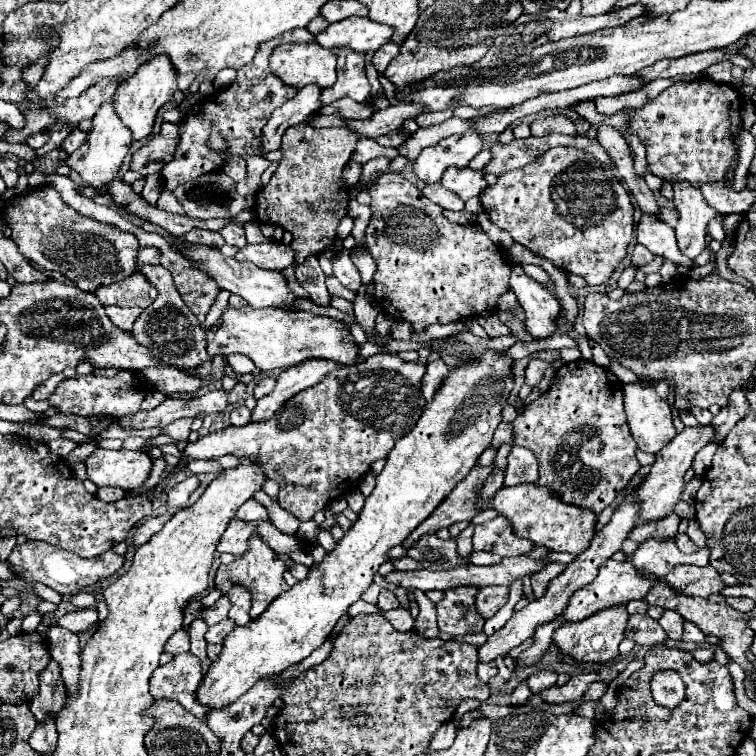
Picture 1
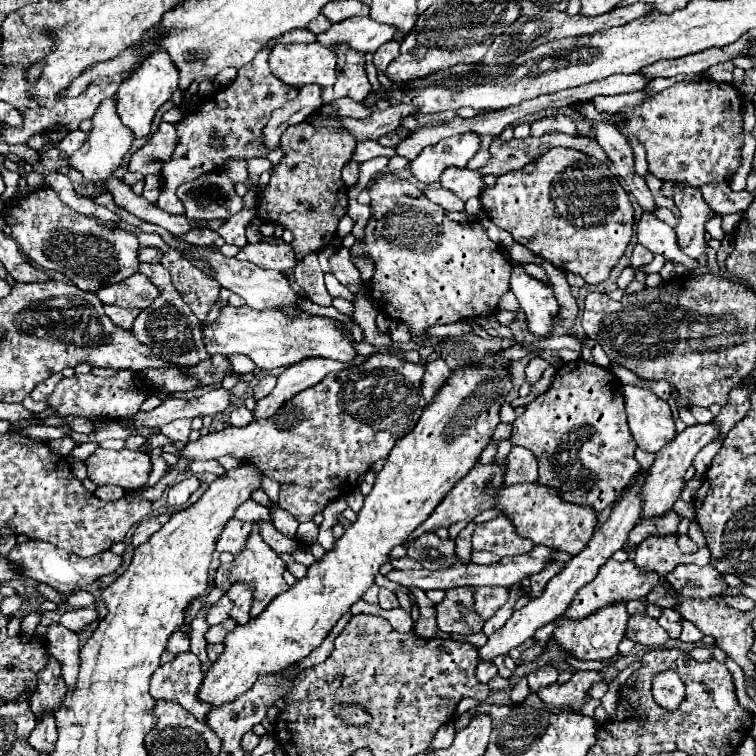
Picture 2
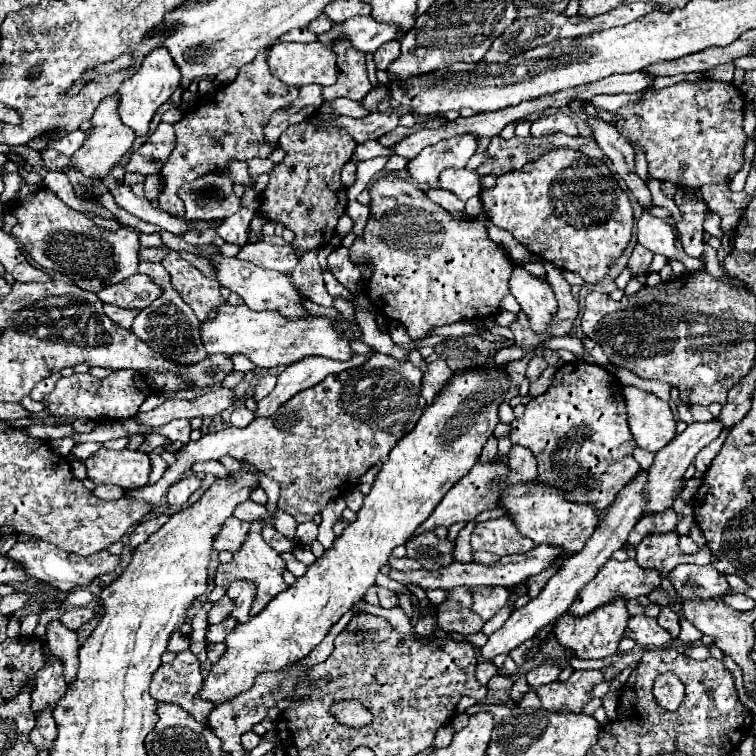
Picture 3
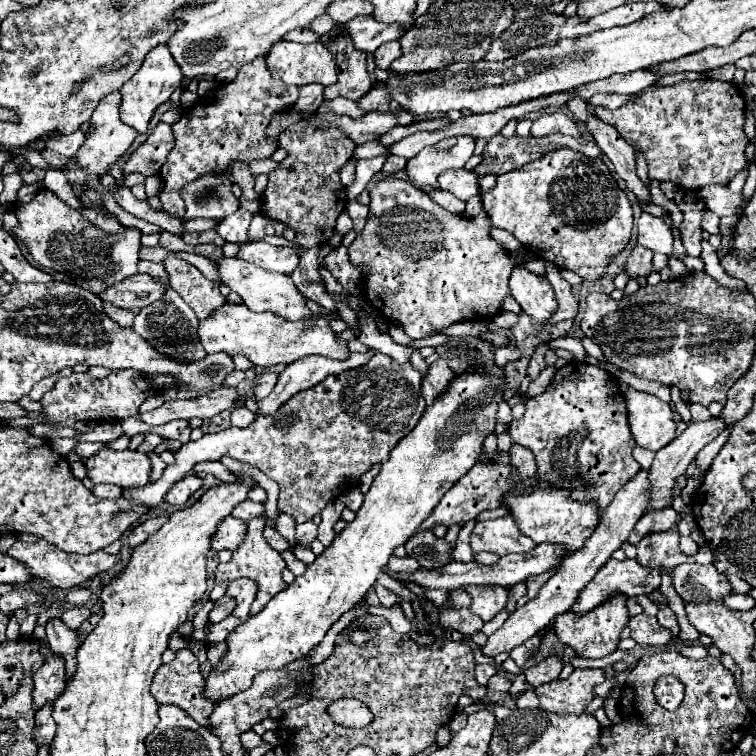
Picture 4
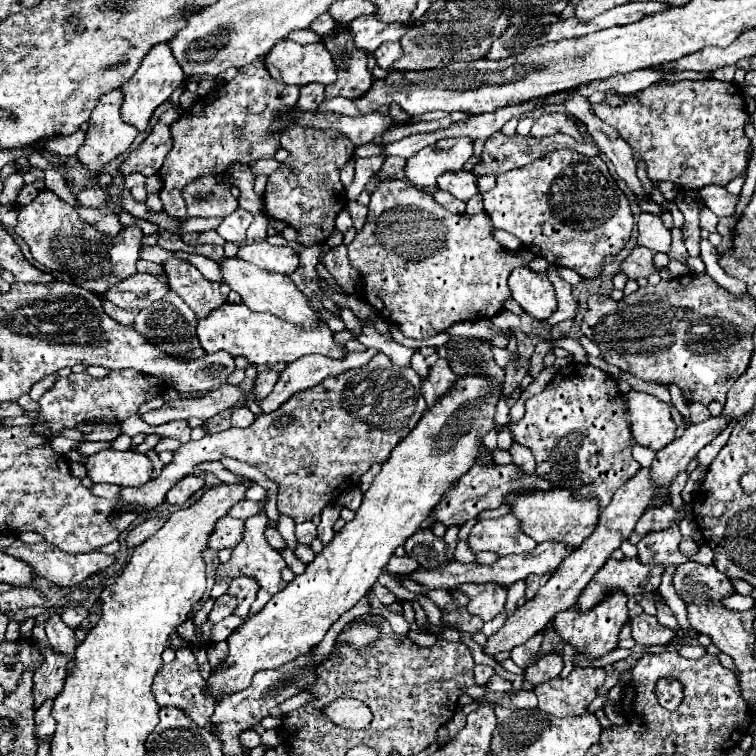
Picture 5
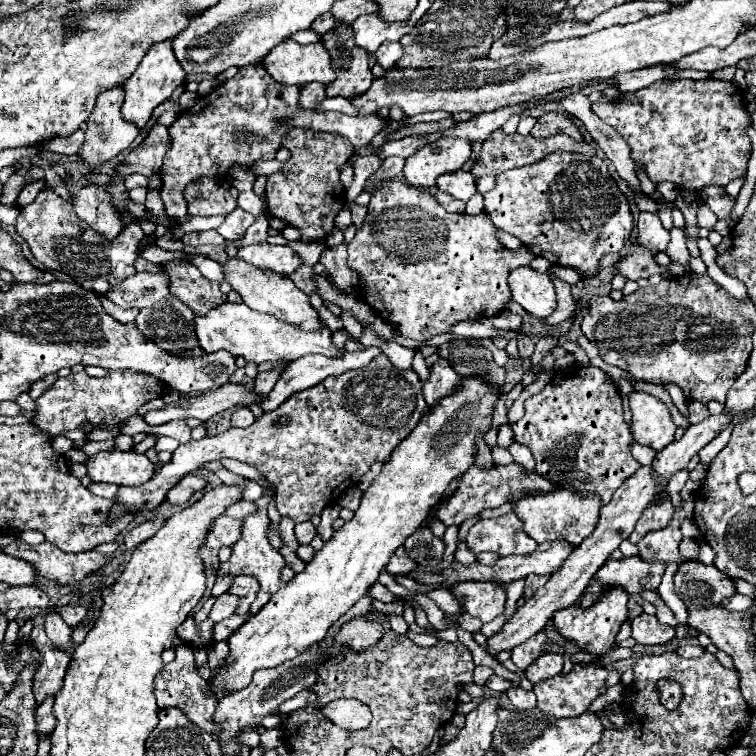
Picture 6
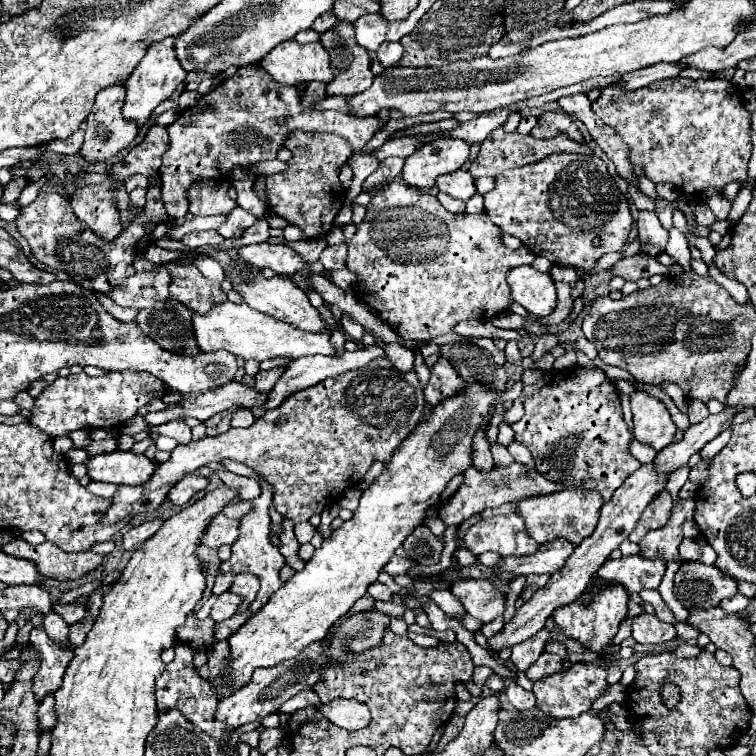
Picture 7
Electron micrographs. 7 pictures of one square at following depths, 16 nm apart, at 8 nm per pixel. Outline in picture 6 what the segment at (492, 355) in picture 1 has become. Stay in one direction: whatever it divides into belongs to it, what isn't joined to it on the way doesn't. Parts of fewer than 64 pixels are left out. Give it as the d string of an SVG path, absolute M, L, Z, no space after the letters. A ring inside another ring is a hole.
M468 378L452 396L442 398L432 406L430 414L408 434L392 452L380 476L362 494L360 506L350 522L334 530L332 538L314 552L304 572L294 574L272 600L254 616L250 616L230 638L228 670L222 670L210 680L212 690L240 690L250 684L254 670L274 668L296 658L310 644L324 640L328 628L346 614L356 600L378 580L378 574L394 556L394 550L426 520L428 512L442 500L450 480L462 476L474 464L476 432L488 432L492 410L498 400L498 390L490 384Z

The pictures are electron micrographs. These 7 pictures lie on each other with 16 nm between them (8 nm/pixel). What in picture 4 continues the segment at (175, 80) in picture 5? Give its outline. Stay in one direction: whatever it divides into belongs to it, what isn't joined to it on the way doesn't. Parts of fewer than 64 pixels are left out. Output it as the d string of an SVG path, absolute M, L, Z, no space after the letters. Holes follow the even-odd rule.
M160 44L156 48L152 48L152 52L148 52L148 56L144 58L142 66L138 68L138 72L128 80L124 82L124 86L120 88L122 92L122 104L120 104L120 118L136 128L140 134L148 130L148 122L154 114L154 110L166 102L170 98L170 94L180 86L180 78L182 78L182 72L180 72L180 66L172 60L172 54L168 52L168 46L166 44Z

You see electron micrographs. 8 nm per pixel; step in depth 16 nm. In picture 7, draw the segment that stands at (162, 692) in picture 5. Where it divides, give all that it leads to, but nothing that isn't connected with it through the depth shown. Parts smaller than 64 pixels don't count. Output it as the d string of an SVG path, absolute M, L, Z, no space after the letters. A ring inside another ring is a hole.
M174 644L174 650L176 650L176 658L170 664L166 664L164 672L156 678L156 708L158 708L158 714L176 708L176 710L182 712L182 716L188 718L188 722L192 722L196 728L200 728L202 732L212 736L212 740L222 742L224 736L226 736L226 724L222 720L216 720L216 708L220 704L216 688L208 680L204 680L204 678L200 678L198 674L192 672L194 652L190 648L186 648L186 644Z

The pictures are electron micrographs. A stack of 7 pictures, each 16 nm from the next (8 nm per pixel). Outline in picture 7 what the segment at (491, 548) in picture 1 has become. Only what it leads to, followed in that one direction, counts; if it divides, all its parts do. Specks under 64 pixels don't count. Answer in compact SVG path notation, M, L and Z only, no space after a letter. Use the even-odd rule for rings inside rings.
M516 512L508 516L482 518L468 528L462 540L476 556L482 552L496 552L500 556L532 556L540 548L540 544L526 532L524 518Z

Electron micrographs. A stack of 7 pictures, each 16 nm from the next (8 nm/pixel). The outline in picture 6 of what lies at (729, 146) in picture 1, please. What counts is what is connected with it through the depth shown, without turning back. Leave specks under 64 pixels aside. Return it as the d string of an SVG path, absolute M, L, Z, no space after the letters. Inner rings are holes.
M708 78L708 80L660 80L650 84L648 88L642 88L638 92L620 92L618 88L608 88L604 90L602 100L598 100L596 104L592 104L592 110L600 116L600 120L604 120L608 126L616 128L616 132L620 132L620 136L624 138L624 142L632 148L632 160L636 160L636 172L644 170L646 176L658 184L658 182L672 182L676 188L684 190L684 192L702 192L708 186L720 186L724 188L728 182L742 178L746 180L746 168L748 168L748 160L750 160L750 136L748 136L748 126L750 126L750 114L744 108L744 100L742 100L742 92L726 80L716 80L716 78Z

